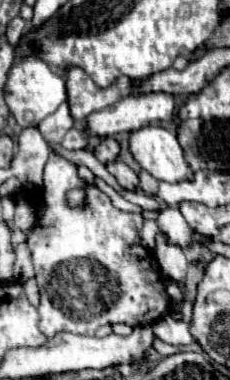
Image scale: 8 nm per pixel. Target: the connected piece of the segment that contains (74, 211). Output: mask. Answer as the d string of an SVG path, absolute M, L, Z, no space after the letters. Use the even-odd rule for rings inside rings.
M50 151L48 163L44 167L42 205L42 215L28 235L28 249L40 287L40 331L48 339L62 331L94 335L96 329L106 325L110 319L132 327L148 323L152 325L170 311L166 285L172 279L166 277L164 281L154 253L148 251L138 237L138 229L144 223L144 217L140 213L124 213L120 209L114 209L110 199L98 187L88 185L78 177L78 167L74 163L56 155L54 151ZM78 187L86 191L84 205L68 205L66 193ZM116 261L124 263L118 263L118 267L112 269ZM112 305L116 305L116 311L112 311L110 317Z

